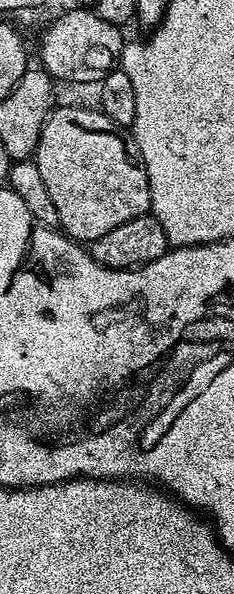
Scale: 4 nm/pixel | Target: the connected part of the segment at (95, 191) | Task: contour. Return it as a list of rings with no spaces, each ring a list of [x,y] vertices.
[[[64,105],[53,108],[48,115],[48,122],[42,127],[34,160],[46,191],[50,191],[50,200],[54,202],[54,211],[58,211],[59,228],[73,241],[90,243],[106,231],[114,231],[121,223],[130,223],[130,219],[145,216],[151,210],[150,187],[143,164],[128,145],[119,137],[117,125],[101,113],[99,108],[83,109],[80,105]]]

